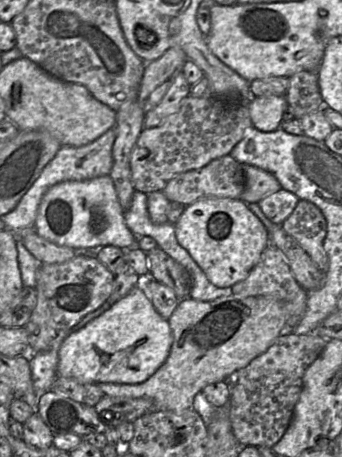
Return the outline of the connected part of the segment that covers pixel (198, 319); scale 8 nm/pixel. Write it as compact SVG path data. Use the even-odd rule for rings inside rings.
M228 295L214 301L201 302L191 298L181 300L168 319L173 343L166 362L141 384L100 383L105 396L153 400L155 410L182 412L192 408L194 396L209 384L231 380L235 373L264 354L287 329L287 310L283 302L272 297Z

